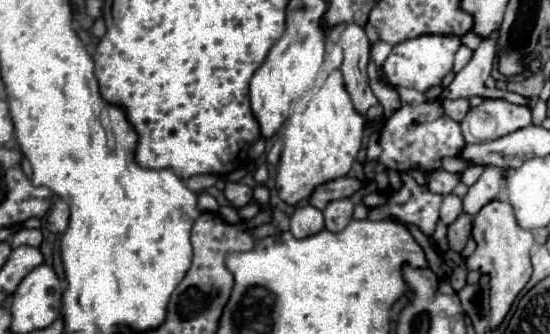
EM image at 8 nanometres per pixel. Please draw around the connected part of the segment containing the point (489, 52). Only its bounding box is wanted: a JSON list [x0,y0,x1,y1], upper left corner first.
[440,30,530,104]

